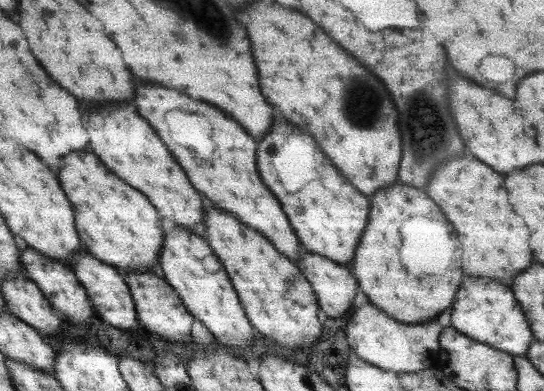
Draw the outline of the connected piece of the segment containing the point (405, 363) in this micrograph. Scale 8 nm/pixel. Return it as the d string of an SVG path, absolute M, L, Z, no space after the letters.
M369 301L362 307L353 308L348 314L345 326L348 346L354 354L366 361L370 366L380 370L391 370L397 375L400 373L420 372L440 364L439 332L441 326L437 318L421 322L420 324L404 324L396 322L393 317L370 304Z

